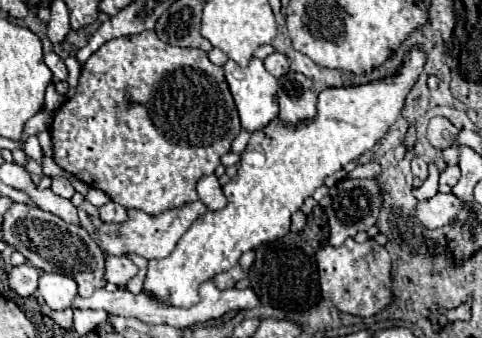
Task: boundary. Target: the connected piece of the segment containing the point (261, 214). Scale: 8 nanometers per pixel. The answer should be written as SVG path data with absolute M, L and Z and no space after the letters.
M412 48L404 68L394 78L350 88L326 88L320 92L316 118L304 120L298 126L284 126L276 118L264 130L254 132L246 150L260 152L264 164L258 168L238 168L238 174L222 188L228 198L226 208L200 216L166 258L148 262L144 292L158 298L158 302L190 308L198 302L202 282L230 270L240 254L284 238L290 232L290 216L322 186L324 178L370 150L386 134L390 124L396 122L424 62L426 56L420 48Z

